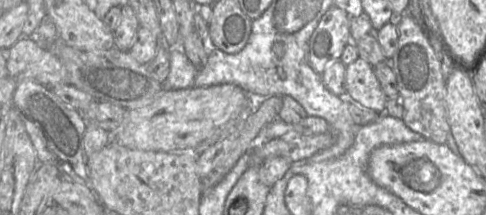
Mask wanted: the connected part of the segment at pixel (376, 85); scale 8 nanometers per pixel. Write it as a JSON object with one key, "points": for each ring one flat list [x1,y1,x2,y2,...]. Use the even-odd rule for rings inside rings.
{"points":[[362,58,346,66,345,97,361,107,385,114,387,97,375,75,374,67]]}

